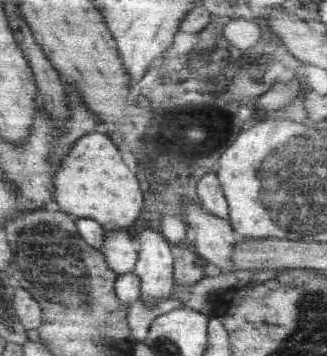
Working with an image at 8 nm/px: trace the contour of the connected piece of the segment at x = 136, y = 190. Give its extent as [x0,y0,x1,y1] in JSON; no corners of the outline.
[54,133,144,249]

